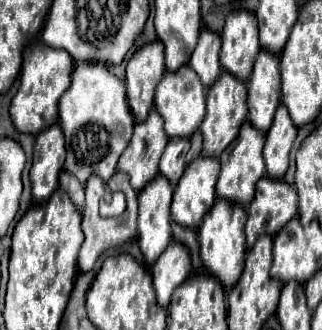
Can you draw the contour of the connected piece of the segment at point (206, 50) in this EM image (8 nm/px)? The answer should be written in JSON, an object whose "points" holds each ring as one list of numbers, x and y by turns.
{"points":[[203,29,201,39,191,55,189,67,193,67,193,71,197,71,201,83,205,87,211,87,219,79,219,75,223,73,221,63,219,63,219,51,221,51,219,33]]}

